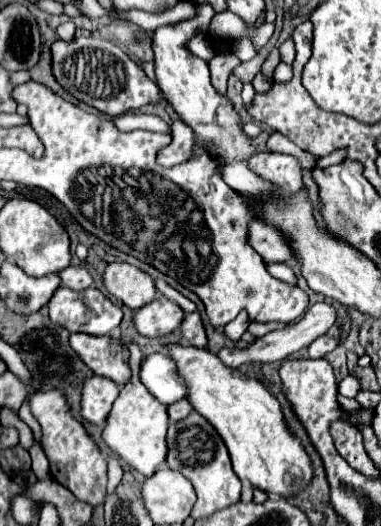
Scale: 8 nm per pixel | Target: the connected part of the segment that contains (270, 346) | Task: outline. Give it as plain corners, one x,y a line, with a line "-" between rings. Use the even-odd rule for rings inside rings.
319,302
315,306
311,306
307,310
307,314
299,320
299,322
293,322
293,324
287,324
285,328
281,330
275,330
275,332
269,332
265,334
263,338
257,338
249,348
245,350
239,350
239,348
223,348
217,356
221,358
221,362
229,368
239,368
241,364
245,362
275,362
275,360
285,360
287,356
299,352
301,348
309,346
315,338
327,334
327,330
337,322
337,310
331,306
331,304
325,304
325,302

